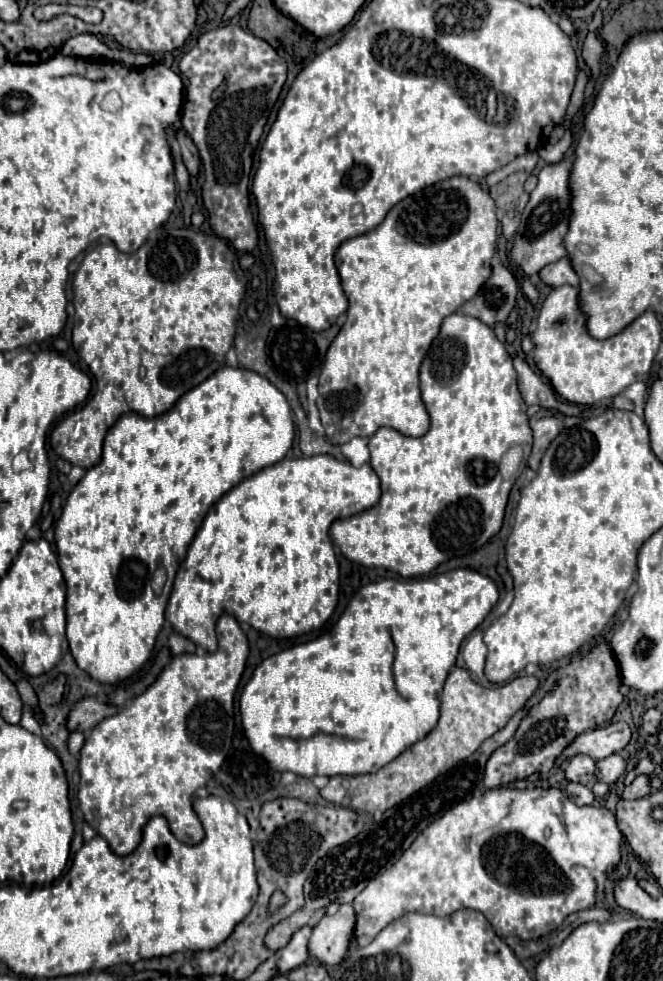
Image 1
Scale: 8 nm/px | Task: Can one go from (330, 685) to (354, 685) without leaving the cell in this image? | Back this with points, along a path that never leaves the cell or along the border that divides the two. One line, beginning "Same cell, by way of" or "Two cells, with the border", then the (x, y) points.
Same cell, by way of (342, 690)

